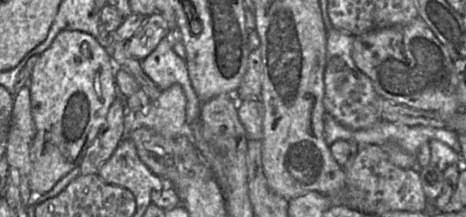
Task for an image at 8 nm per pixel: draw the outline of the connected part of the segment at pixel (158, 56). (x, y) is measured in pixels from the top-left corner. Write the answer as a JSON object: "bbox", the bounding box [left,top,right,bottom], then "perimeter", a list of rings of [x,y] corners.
{"bbox":[141,36,201,127],"perimeter":[[[171,36],[164,37],[146,58],[141,61],[145,74],[161,89],[173,84],[181,85],[186,96],[186,127],[200,119],[201,103],[189,78],[187,64],[172,47]]]}

